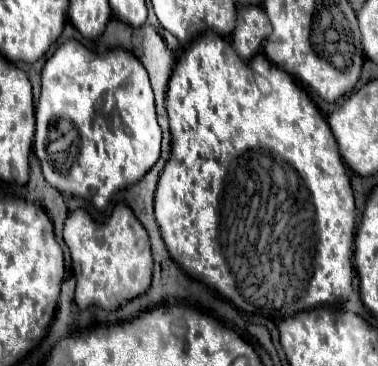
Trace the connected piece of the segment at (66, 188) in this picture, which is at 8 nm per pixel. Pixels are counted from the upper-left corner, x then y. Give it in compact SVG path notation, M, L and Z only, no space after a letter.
M78 40L64 42L42 70L42 92L36 106L34 152L42 164L44 178L62 194L82 196L102 210L120 188L136 184L160 156L162 132L156 120L154 92L144 66L124 48L96 54Z

